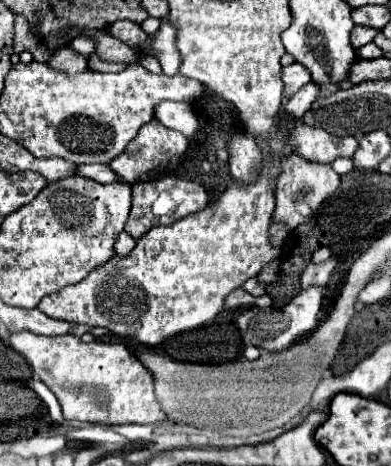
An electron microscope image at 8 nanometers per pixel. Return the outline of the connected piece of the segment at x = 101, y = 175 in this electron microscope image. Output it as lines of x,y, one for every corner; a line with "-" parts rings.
83,164
83,166
79,166
79,176
97,180
101,184
121,182
121,176
117,176
107,164

